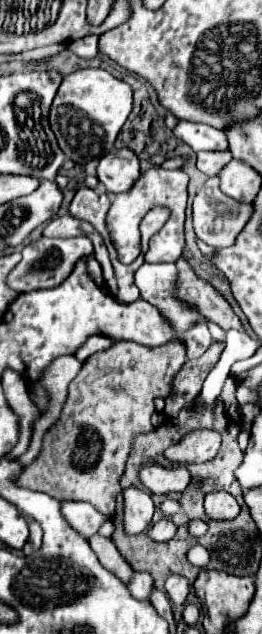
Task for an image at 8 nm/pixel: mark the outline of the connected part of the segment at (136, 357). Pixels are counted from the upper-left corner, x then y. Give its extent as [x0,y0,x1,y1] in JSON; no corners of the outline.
[18,340,184,518]

